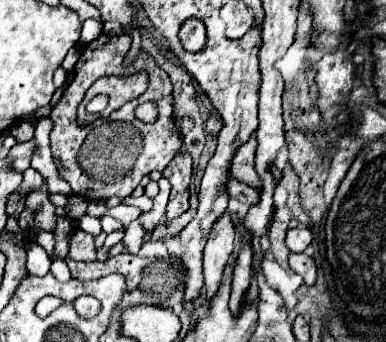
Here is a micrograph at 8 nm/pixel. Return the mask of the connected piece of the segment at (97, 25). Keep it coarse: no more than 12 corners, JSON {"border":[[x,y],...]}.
{"border":[[86,20],[80,42],[88,44],[102,33],[103,23]]}

